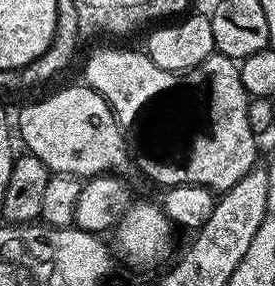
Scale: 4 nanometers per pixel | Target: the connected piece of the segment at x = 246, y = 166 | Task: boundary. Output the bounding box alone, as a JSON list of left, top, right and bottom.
[84,47,258,193]

